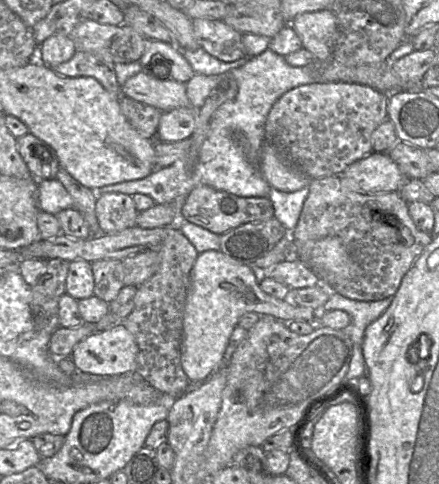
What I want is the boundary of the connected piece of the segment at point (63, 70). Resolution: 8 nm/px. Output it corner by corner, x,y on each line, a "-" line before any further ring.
76,51
67,62
50,67
64,77
92,77
116,97
121,97
121,86
118,83
114,63
83,51

